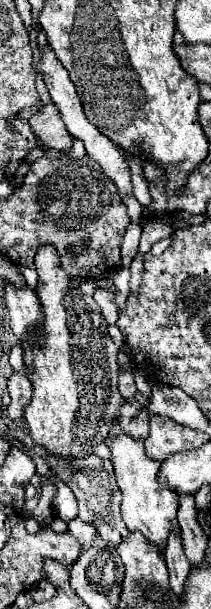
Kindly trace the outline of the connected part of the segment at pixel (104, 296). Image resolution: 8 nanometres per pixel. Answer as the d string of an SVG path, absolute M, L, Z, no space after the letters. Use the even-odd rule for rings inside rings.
M96 288L94 291L94 299L98 301L98 305L102 307L102 315L104 317L112 317L112 305L114 305L114 289L110 291L100 291L100 288Z

